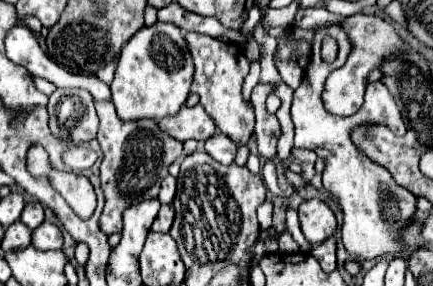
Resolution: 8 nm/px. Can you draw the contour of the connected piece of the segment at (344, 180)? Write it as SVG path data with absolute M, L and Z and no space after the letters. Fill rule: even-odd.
M329 26L329 28L317 30L317 34L313 38L311 60L305 70L305 78L303 78L301 86L295 90L293 104L291 104L291 118L295 124L295 146L315 150L317 156L325 158L325 162L327 162L327 166L323 170L323 186L341 204L341 210L345 216L343 228L341 228L345 250L357 260L367 260L367 258L383 260L385 256L399 252L397 236L405 228L407 220L415 214L417 202L409 190L395 184L395 180L391 178L391 174L385 168L373 164L363 152L357 150L357 146L353 146L349 132L351 132L351 126L359 126L363 122L379 122L379 124L385 124L395 136L405 136L407 126L401 118L399 106L395 104L389 90L381 82L367 84L365 102L353 116L337 116L337 114L331 114L325 110L323 100L321 100L321 94L325 90L325 80L329 78L329 74L333 70L345 64L349 50L351 50L349 38L345 36L345 32L339 26ZM325 36L331 36L337 40L339 52L337 52L335 62L323 62L323 58L319 54L321 42Z

